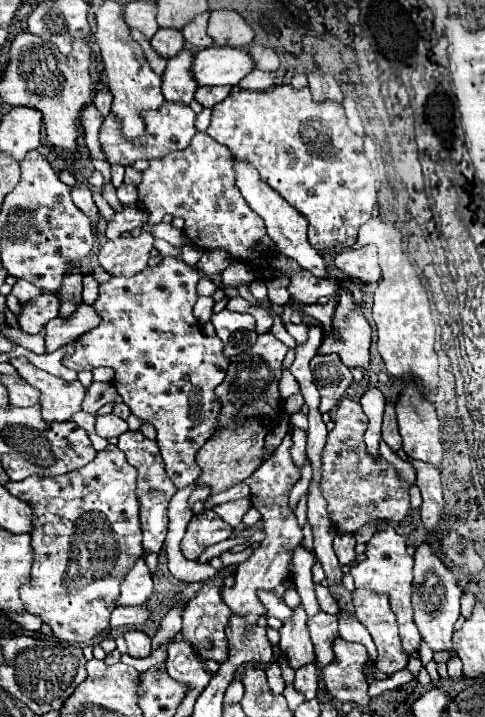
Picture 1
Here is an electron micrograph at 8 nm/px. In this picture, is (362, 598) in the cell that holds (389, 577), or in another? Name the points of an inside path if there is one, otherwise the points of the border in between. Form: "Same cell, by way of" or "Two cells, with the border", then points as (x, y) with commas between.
Two cells, with the border (356, 589), (370, 589), (370, 591), (388, 596), (392, 613), (397, 617), (402, 649), (409, 656)

